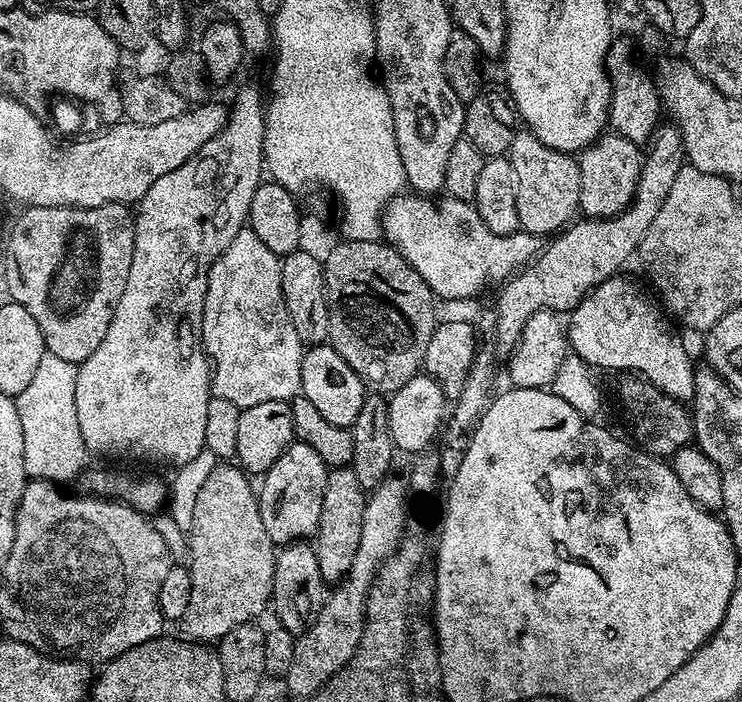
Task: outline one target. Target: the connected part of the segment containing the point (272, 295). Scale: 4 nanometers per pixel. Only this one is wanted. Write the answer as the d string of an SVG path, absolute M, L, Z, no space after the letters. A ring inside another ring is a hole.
M245 230L236 235L234 242L230 242L230 246L226 246L223 254L212 264L212 269L208 275L208 289L204 299L204 317L202 318L202 338L204 339L204 351L208 353L212 369L210 383L215 395L234 402L240 408L249 408L250 406L256 406L258 402L268 402L270 400L291 401L293 396L301 395L302 362L304 361L306 346L298 338L298 330L294 330L294 322L290 322L290 310L286 310L286 298L282 294L281 263L281 257L276 256L274 250L270 250L270 246L266 246L266 242L262 242L262 238L258 238L258 234L251 230Z

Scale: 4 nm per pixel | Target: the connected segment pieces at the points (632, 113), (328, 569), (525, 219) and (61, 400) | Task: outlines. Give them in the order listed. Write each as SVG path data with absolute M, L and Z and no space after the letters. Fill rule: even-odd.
M613 39L608 45L608 53L604 59L604 68L608 72L608 81L612 87L610 94L610 106L608 107L608 124L615 135L634 142L637 146L644 146L651 141L652 135L656 133L661 123L662 101L660 89L656 87L655 79L648 76L636 65L632 57L634 44L628 40Z
M336 466L326 478L326 494L322 494L322 518L314 533L314 547L318 554L318 568L326 582L339 582L354 566L354 554L358 554L358 542L362 542L362 522L366 514L368 496L358 474L351 466Z
M526 128L516 132L507 156L514 168L518 186L517 209L521 229L539 236L550 236L563 229L579 209L581 196L579 161L569 153L546 146Z
M46 354L42 358L42 362L38 362L38 370L34 370L34 378L30 378L30 384L26 386L26 390L22 390L20 396L15 397L16 405L18 406L18 418L22 418L22 438L24 439L24 465L28 471L29 477L43 478L51 480L53 482L65 482L71 476L76 475L80 467L84 464L84 459L90 456L88 447L84 445L84 439L82 438L82 430L78 428L78 410L74 406L74 386L76 385L76 370L77 365L72 364L71 361L66 358L60 358L51 354Z

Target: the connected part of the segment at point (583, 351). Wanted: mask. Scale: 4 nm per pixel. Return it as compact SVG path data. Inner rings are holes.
M624 274L602 282L570 313L572 321L567 321L566 335L571 351L593 369L618 368L621 372L643 374L670 398L691 401L696 377L692 356L687 346L672 333L671 326L660 317L661 305L649 296Z

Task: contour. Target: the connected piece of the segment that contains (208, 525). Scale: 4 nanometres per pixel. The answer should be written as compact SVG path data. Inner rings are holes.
M220 462L216 468L210 471L206 482L202 482L201 489L198 490L196 496L190 501L192 508L192 537L188 540L188 556L192 573L190 574L190 602L186 605L185 614L182 619L182 626L188 632L187 635L192 638L199 638L204 642L216 642L220 637L225 636L230 630L234 630L234 626L245 622L252 622L257 619L256 615L270 604L272 594L272 579L274 578L274 566L276 565L277 545L273 544L270 534L266 532L266 525L262 522L262 514L260 513L260 497L254 484L251 484L249 473L245 472L236 462Z

